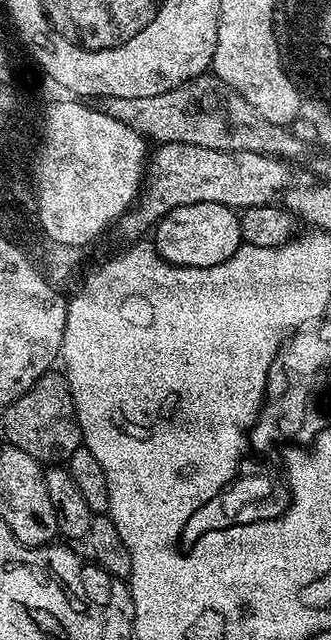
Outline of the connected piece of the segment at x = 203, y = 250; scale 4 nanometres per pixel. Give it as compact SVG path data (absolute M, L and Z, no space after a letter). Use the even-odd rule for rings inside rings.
M192 203L188 207L176 207L153 226L152 244L170 265L197 269L216 267L244 243L238 219L239 214L235 210L220 203Z

